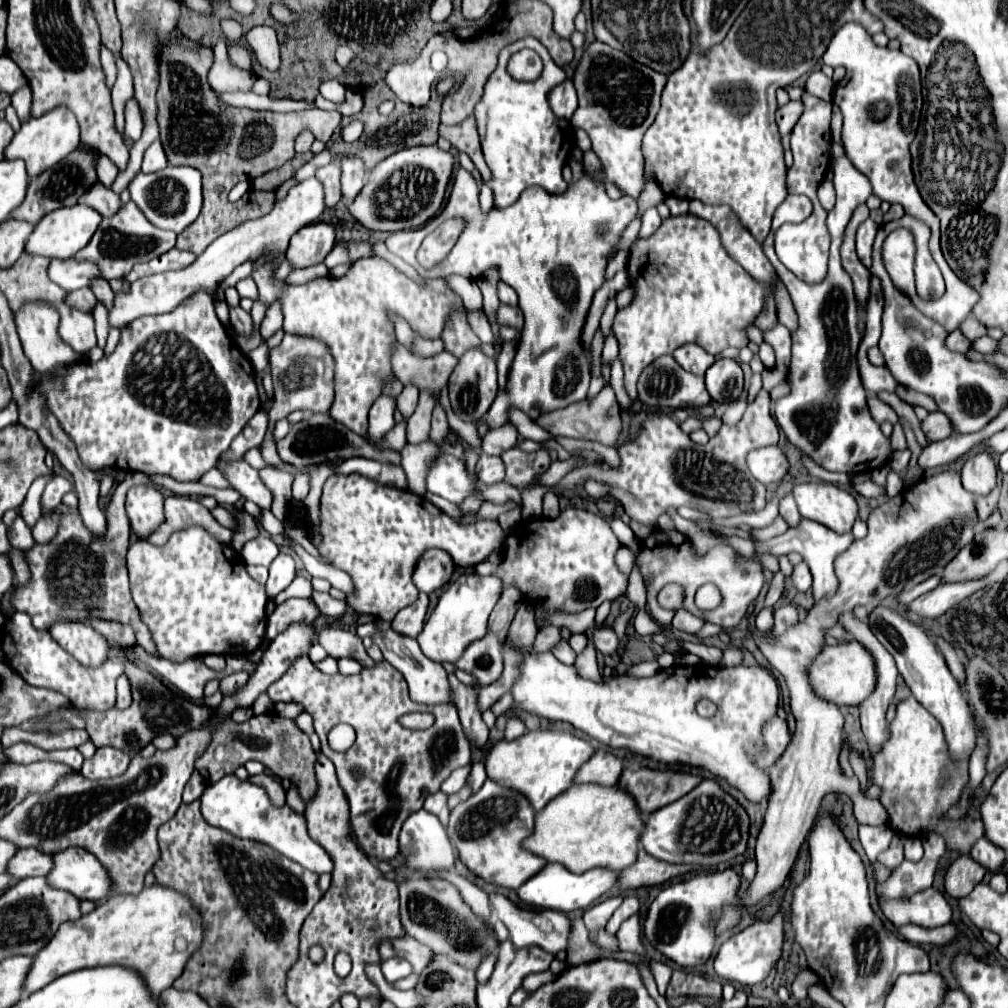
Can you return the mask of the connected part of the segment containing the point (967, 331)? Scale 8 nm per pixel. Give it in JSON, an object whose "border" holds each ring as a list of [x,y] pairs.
{"border":[[[968,316],[966,320],[962,320],[962,324],[958,326],[958,330],[960,330],[968,340],[976,340],[976,338],[980,338],[980,336],[986,334],[986,328],[984,328],[978,320],[974,320],[974,316]]]}

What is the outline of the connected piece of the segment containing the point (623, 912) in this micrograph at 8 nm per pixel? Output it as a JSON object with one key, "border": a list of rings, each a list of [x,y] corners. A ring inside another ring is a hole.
{"border":[[[626,896],[624,902],[620,904],[620,908],[618,908],[618,910],[614,912],[614,916],[610,918],[610,922],[606,924],[606,930],[608,930],[610,934],[616,934],[618,928],[620,928],[620,924],[622,924],[626,918],[630,918],[632,914],[636,914],[638,908],[640,908],[638,898],[634,898],[634,896]]]}

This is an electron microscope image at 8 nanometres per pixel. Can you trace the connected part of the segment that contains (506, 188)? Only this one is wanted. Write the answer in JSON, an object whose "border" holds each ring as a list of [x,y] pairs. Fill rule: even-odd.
{"border":[[[522,38],[500,52],[498,68],[486,80],[484,96],[474,108],[482,154],[492,172],[492,178],[486,184],[494,194],[494,208],[512,206],[518,196],[534,184],[542,186],[550,194],[560,194],[568,188],[568,184],[562,180],[562,166],[574,148],[574,128],[570,122],[556,118],[548,104],[548,92],[564,78],[564,70],[554,64],[548,50],[536,38]],[[522,48],[532,48],[544,62],[540,78],[532,82],[518,82],[506,70],[510,56]]]}

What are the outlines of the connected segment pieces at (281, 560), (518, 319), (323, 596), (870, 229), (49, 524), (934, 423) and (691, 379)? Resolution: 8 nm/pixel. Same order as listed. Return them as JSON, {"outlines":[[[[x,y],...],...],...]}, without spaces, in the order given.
{"outlines":[[[[280,552],[280,556],[270,564],[270,576],[266,582],[266,596],[274,598],[278,592],[282,592],[292,580],[294,580],[294,560],[290,554]]],[[[502,304],[500,310],[498,310],[498,322],[521,330],[524,325],[522,310],[514,308],[514,306],[508,306],[508,304]]],[[[314,590],[314,592],[312,592],[312,598],[314,598],[318,610],[324,612],[326,616],[340,616],[342,612],[348,610],[348,606],[346,606],[344,602],[332,598],[332,596],[326,594],[326,592],[316,592],[316,590]]],[[[868,218],[866,222],[860,224],[858,234],[856,234],[856,252],[858,252],[860,262],[862,262],[866,268],[872,266],[872,242],[874,242],[876,230],[878,230],[878,224]]],[[[50,518],[50,520],[38,520],[34,526],[34,538],[36,542],[46,542],[52,540],[54,532],[58,530],[58,518]]],[[[928,412],[928,416],[920,422],[920,426],[930,442],[944,440],[952,434],[952,424],[942,412]]],[[[670,354],[660,356],[650,366],[646,366],[638,378],[638,400],[646,406],[672,406],[672,408],[686,408],[686,406],[706,406],[710,404],[710,394],[704,386],[702,376],[694,376],[686,372]]]]}

